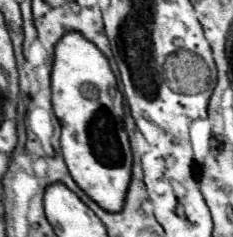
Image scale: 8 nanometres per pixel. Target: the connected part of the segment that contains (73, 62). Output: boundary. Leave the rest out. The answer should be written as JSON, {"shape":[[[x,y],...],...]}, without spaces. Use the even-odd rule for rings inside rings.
{"shape":[[[77,32],[65,34],[55,46],[51,92],[53,110],[61,122],[61,150],[69,174],[73,176],[77,186],[105,212],[121,212],[131,182],[131,148],[123,126],[123,96],[117,90],[117,80],[109,68],[107,58],[99,52],[99,48],[95,48],[95,44],[91,44]]]}

